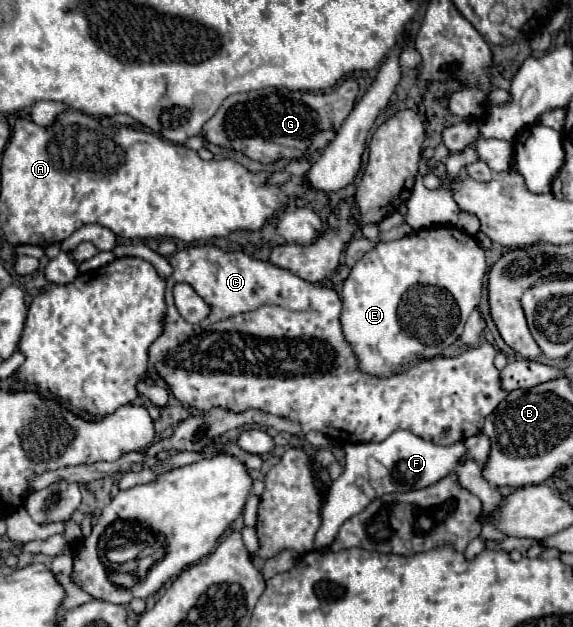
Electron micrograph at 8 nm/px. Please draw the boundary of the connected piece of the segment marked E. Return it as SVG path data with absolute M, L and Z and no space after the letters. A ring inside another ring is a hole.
M453 225L419 229L403 239L379 243L375 249L367 251L351 269L341 293L343 333L359 357L361 369L377 377L389 377L407 371L421 359L441 355L459 339L469 313L479 305L485 273L487 263L483 249L473 235ZM445 291L455 299L455 305L449 305Z

